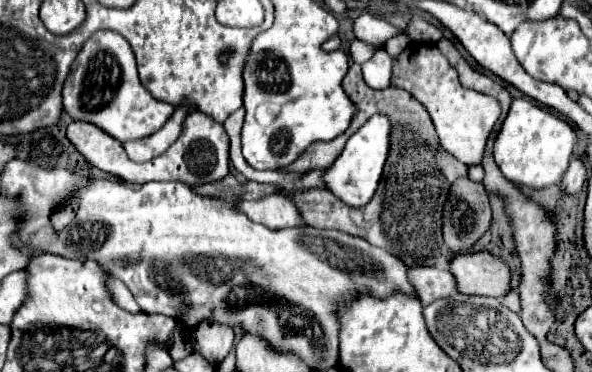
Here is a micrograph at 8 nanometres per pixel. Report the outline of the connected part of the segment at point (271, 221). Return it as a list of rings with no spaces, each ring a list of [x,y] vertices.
[[[275,195],[265,197],[257,201],[239,201],[239,209],[253,221],[261,223],[269,229],[283,229],[283,227],[295,227],[305,225],[299,217],[299,211],[293,201]]]

